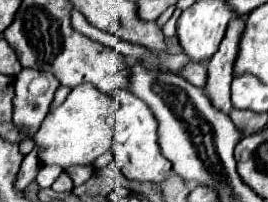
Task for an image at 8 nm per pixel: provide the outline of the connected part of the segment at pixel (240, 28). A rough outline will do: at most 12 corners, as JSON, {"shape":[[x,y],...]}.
{"shape":[[232,17],[220,49],[208,61],[206,91],[230,113],[234,61],[246,17]]}

